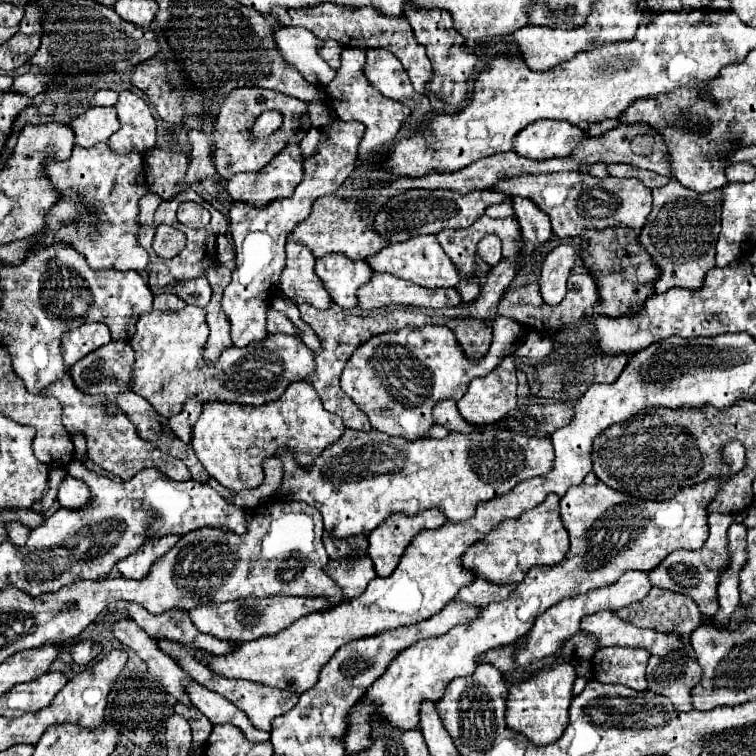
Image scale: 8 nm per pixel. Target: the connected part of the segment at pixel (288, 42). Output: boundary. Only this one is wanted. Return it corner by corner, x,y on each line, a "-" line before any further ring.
282,26
276,30
276,42
282,56
300,70
304,80
314,86
328,86
336,70
320,56
320,40
306,28

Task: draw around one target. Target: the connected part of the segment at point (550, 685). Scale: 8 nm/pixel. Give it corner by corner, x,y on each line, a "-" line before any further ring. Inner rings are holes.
554,662
544,666
544,670
532,676
532,680
516,684
516,688
510,688
506,704
508,706
506,724
514,732
524,734
526,740
534,746
546,746
556,742
568,724
568,708
572,700
574,680
576,680
576,668
570,662
560,662
560,664

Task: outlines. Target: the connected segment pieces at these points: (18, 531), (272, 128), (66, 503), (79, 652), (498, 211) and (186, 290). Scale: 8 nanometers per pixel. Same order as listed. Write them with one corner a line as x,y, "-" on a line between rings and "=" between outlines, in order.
12,524
12,528
8,528
8,540
16,542
16,544
24,544
24,540
28,538
28,528
20,528
20,524
=
266,110
256,118
252,128
248,130
248,136
266,140
268,136
272,136
272,132
276,132
282,126
282,120
284,120
284,116
278,110
=
66,476
66,480
62,482
60,490
58,490
58,502
62,508
70,508
70,510
80,510
84,506
90,504
90,488
72,476
=
78,642
78,644
74,644
74,648
72,648
72,658
74,658
74,662
76,664
80,664
80,666
86,666
86,664
90,664
98,654
100,654
100,644
96,644
96,642
=
504,200
504,202
500,202
500,204
492,204
492,206
488,206
486,214
488,214
490,218
512,216
512,214
514,214
514,210
512,210
512,202
510,202
510,200
=
192,278
192,280
184,280
178,282
174,288
174,294
178,294
186,304
194,304
194,306
206,306
210,302
212,296
212,288
208,284
208,280
202,278

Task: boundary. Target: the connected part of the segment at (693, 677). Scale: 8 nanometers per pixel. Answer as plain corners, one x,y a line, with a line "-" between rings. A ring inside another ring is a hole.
684,646
666,656
650,656
646,668
648,690
666,696
676,710
692,710
690,690
700,680
700,666
692,656
692,648

